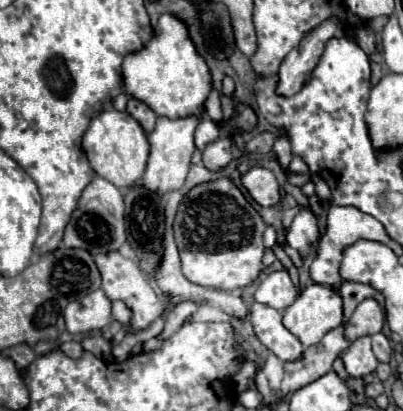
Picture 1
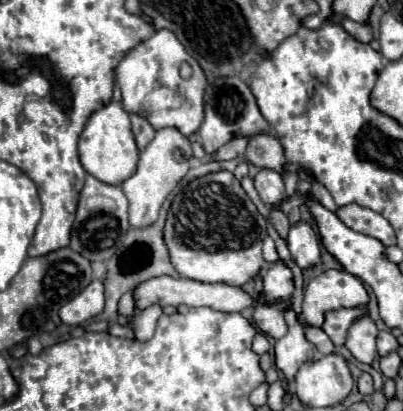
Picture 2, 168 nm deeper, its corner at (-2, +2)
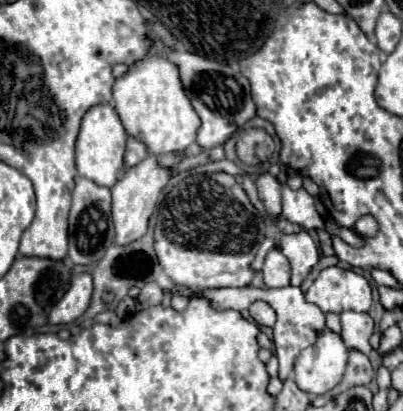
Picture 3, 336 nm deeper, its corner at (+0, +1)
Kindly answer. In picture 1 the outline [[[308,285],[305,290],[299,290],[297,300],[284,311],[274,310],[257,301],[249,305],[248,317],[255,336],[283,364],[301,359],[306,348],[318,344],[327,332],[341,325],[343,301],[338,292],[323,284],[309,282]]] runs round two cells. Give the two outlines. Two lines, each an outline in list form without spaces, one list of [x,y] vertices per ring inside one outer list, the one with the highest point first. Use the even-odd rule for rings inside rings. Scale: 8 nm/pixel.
[[[309,282],[309,286],[299,290],[298,298],[284,311],[282,323],[293,336],[299,339],[304,349],[321,342],[327,332],[341,325],[343,318],[343,301],[336,290],[323,285]]]
[[[257,301],[249,308],[248,317],[255,336],[271,354],[277,356],[283,364],[301,359],[305,349],[299,339],[283,326],[282,311]]]

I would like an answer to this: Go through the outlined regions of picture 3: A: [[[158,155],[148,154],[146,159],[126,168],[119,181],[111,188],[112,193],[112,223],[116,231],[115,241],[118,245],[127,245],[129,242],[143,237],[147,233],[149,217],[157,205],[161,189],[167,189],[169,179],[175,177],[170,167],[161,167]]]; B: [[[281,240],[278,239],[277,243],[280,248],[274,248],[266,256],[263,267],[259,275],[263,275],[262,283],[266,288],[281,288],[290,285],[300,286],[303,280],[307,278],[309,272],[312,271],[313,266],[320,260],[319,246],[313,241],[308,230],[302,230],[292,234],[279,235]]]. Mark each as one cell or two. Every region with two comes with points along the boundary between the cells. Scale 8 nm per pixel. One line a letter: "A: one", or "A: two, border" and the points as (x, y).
A: one
B: two, border (280, 248), (279, 250), (289, 264), (290, 283)

